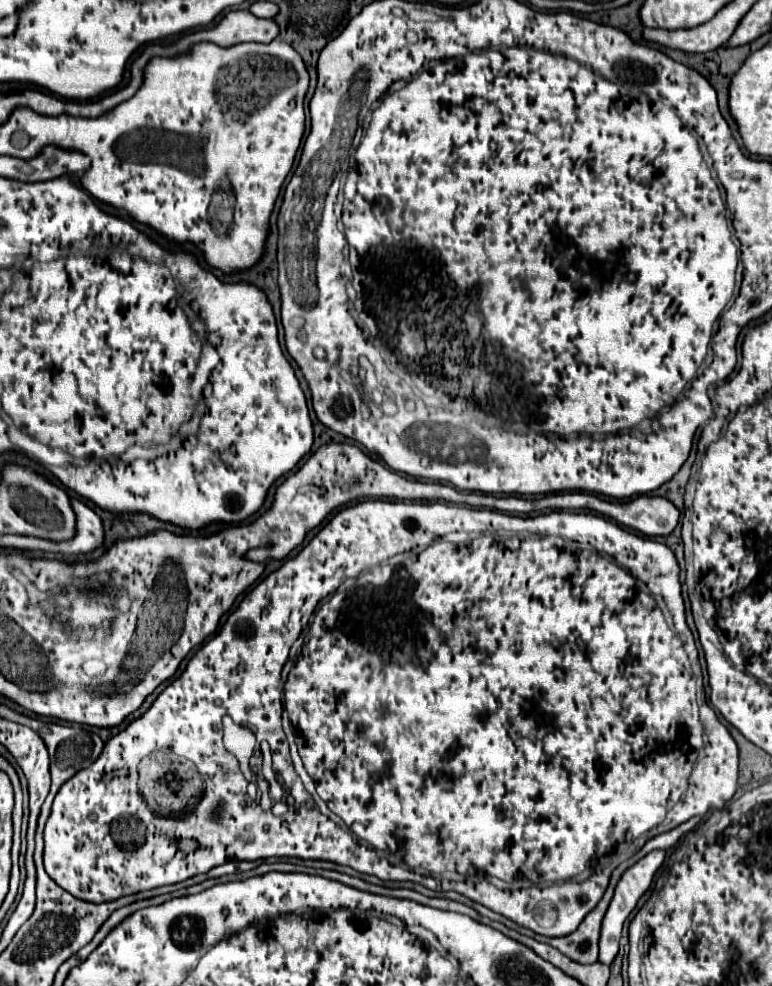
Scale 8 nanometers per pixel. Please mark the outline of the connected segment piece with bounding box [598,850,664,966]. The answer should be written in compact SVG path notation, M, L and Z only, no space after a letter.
M654 850L654 852L646 854L642 860L638 860L636 864L632 864L622 874L622 878L618 880L616 890L614 890L614 898L612 898L606 914L604 914L604 922L602 922L602 930L600 930L600 958L598 958L598 962L610 966L612 960L616 958L616 954L618 954L618 942L620 942L620 936L622 936L622 926L624 926L626 918L630 916L630 912L636 908L640 896L650 888L652 878L654 878L656 870L662 866L662 862L664 862L664 852L662 850Z

